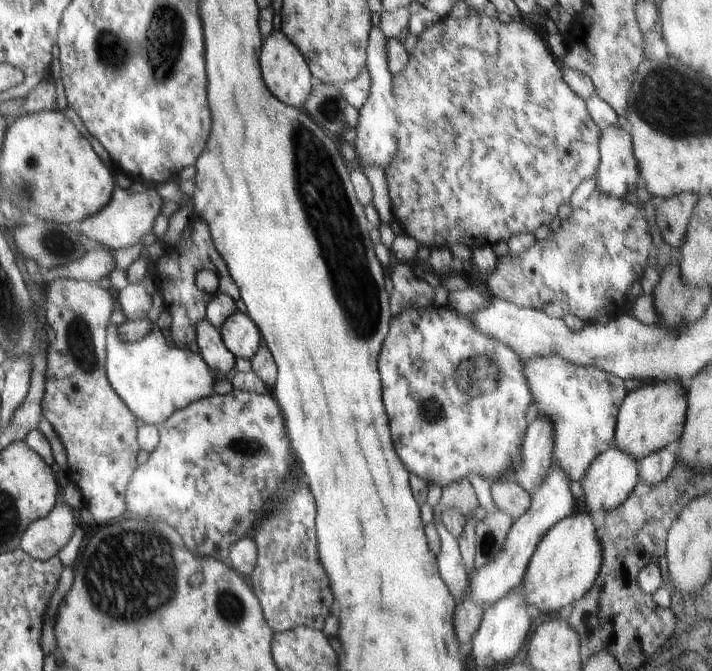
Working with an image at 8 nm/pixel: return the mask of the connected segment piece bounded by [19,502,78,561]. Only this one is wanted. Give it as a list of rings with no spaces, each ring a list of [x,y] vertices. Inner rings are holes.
[[[67,502],[55,505],[43,519],[34,521],[20,539],[19,548],[39,561],[57,556],[77,527],[77,513]]]

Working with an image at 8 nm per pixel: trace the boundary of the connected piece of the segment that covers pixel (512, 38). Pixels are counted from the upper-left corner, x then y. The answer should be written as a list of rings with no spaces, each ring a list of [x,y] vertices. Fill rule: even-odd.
[[[470,10],[466,16],[456,18],[448,14],[429,26],[418,38],[409,53],[407,65],[401,73],[393,75],[393,93],[396,101],[395,115],[399,122],[397,153],[386,170],[386,180],[392,205],[392,216],[404,233],[417,238],[430,248],[450,249],[455,244],[468,248],[491,246],[496,242],[507,242],[515,234],[532,233],[540,226],[548,226],[562,204],[569,202],[576,187],[587,178],[592,178],[599,167],[599,140],[601,131],[592,121],[583,98],[577,97],[563,77],[560,63],[550,56],[544,37],[538,36],[528,22],[518,18],[511,22],[500,22],[482,12]]]

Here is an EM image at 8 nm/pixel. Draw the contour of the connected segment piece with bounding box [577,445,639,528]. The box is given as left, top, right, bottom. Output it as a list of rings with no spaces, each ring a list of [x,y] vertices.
[[[612,445],[606,452],[596,457],[584,475],[582,486],[582,500],[577,500],[578,509],[591,516],[594,526],[600,527],[605,514],[623,503],[636,488],[639,481],[637,462],[630,455],[624,454],[616,445]]]

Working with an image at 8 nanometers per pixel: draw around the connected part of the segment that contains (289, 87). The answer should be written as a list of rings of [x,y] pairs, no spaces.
[[[280,30],[269,34],[265,39],[259,52],[259,65],[268,90],[284,104],[300,109],[304,106],[314,78],[302,53],[286,38],[286,35]]]

